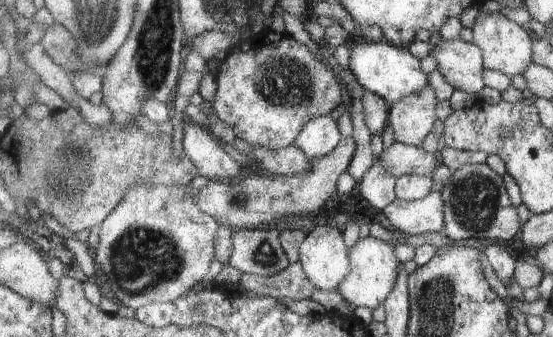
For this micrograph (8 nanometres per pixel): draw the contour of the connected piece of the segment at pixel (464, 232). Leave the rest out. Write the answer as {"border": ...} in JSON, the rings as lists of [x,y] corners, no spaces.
{"border":[[[470,164],[454,172],[442,188],[447,228],[444,234],[453,240],[476,238],[510,242],[523,230],[518,208],[512,204],[504,178],[488,164]]]}

